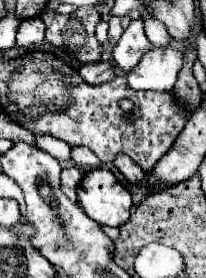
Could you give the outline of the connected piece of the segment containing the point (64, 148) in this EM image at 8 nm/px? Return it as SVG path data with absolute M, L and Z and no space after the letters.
M36 135L36 145L40 149L44 149L46 153L50 153L52 157L56 157L58 161L68 161L70 159L70 145L62 143L60 139L54 139L50 135Z

